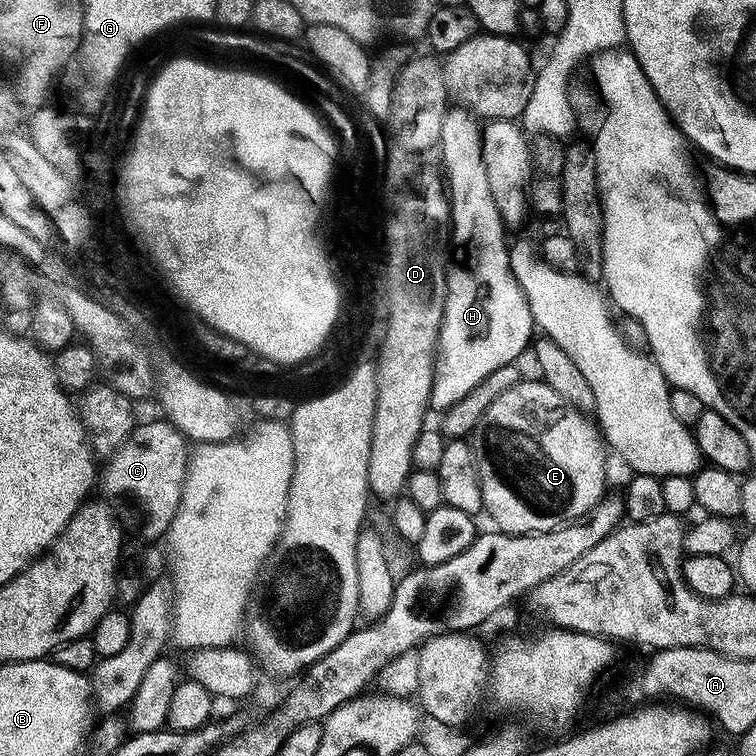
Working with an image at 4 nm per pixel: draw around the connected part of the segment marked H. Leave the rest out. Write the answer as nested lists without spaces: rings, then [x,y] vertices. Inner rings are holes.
[[[461,106],[449,107],[448,113],[442,118],[442,132],[438,153],[444,163],[443,175],[446,177],[446,191],[452,206],[451,231],[468,232],[468,257],[461,268],[453,267],[448,274],[448,289],[446,290],[446,306],[442,314],[440,340],[436,344],[436,369],[432,375],[433,409],[447,410],[454,402],[462,402],[478,382],[488,375],[494,374],[498,366],[515,364],[523,352],[529,351],[533,343],[534,325],[530,306],[526,302],[526,294],[512,273],[508,257],[509,241],[504,241],[506,225],[498,214],[498,206],[494,206],[494,194],[490,194],[490,181],[486,178],[486,162],[482,162],[482,142],[480,141],[481,125],[477,117],[467,108]]]

